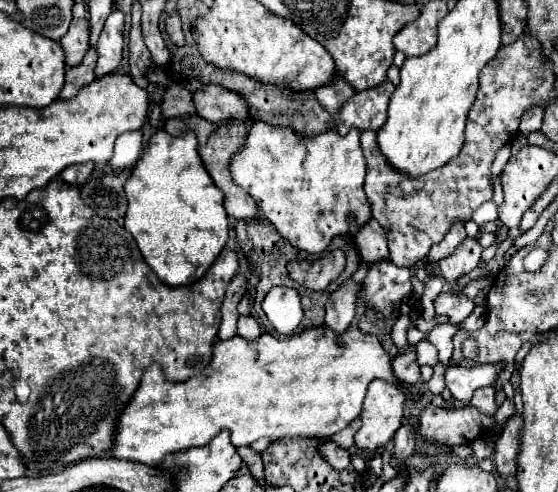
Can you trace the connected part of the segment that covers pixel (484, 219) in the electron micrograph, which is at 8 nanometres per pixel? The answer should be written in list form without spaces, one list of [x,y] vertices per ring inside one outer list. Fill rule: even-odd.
[[[490,200],[484,204],[482,204],[480,207],[478,207],[476,210],[474,210],[472,219],[479,226],[483,225],[484,223],[490,222],[492,220],[494,221],[495,220],[495,209],[493,209],[493,208],[496,208],[496,220],[498,220],[497,205],[495,204],[495,202],[493,200]],[[490,213],[491,213],[491,220],[490,220]]]

